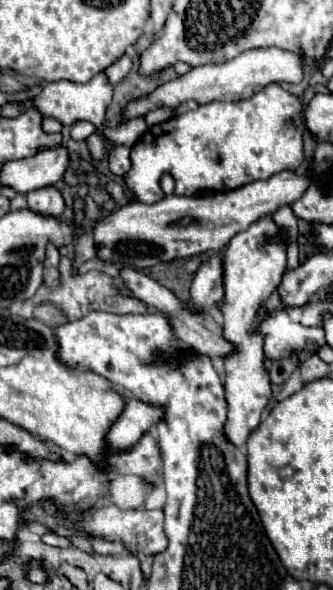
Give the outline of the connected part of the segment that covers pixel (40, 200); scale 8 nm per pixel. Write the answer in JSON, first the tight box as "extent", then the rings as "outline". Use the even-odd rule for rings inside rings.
{"extent":[27,186,65,218],"outline":[[[45,186],[39,190],[27,192],[27,204],[29,204],[29,210],[43,216],[53,216],[53,218],[61,218],[65,210],[63,196],[55,186]]]}

